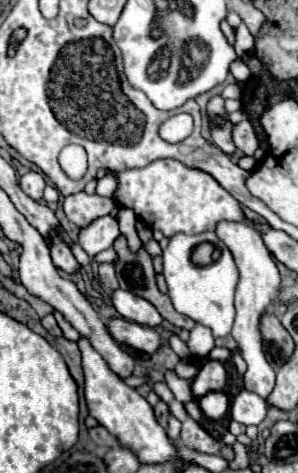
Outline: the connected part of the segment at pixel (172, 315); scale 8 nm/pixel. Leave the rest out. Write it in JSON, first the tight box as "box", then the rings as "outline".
{"box":[113,235,195,331],"outline":[[[119,235],[113,243],[113,249],[117,253],[117,261],[113,263],[113,267],[117,271],[121,289],[133,291],[135,295],[147,299],[161,313],[161,317],[173,323],[175,327],[187,329],[187,331],[195,327],[195,321],[177,313],[169,297],[159,291],[157,281],[155,281],[155,271],[153,271],[153,259],[147,253],[145,245],[135,253],[129,249],[125,235]]]}

